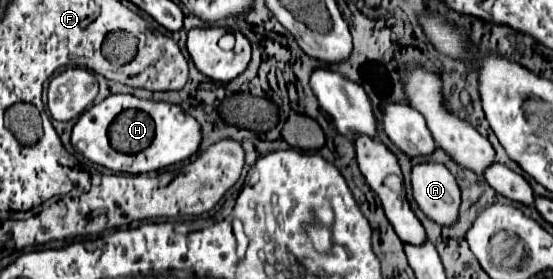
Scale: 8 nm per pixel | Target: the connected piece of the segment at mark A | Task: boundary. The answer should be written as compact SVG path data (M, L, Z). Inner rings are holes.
M418 163L412 167L412 195L426 217L440 225L452 225L458 217L460 189L454 175L442 163Z

